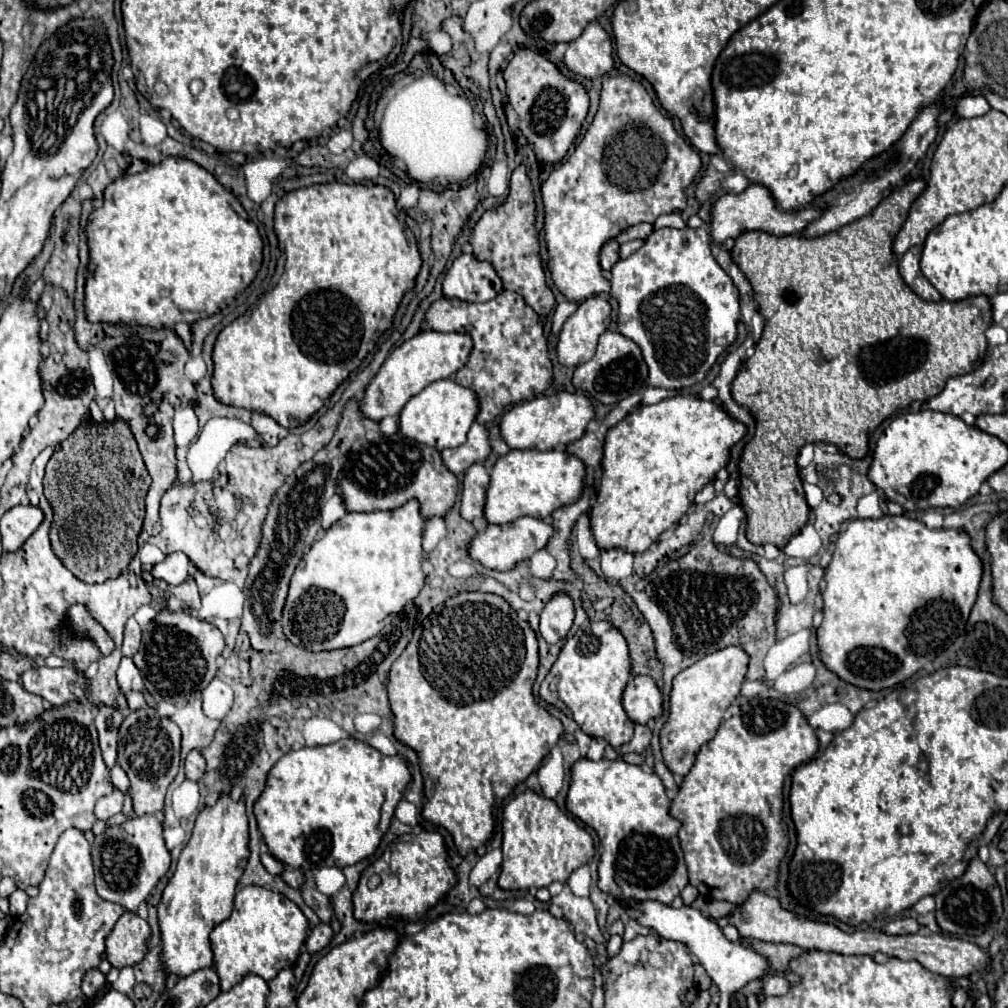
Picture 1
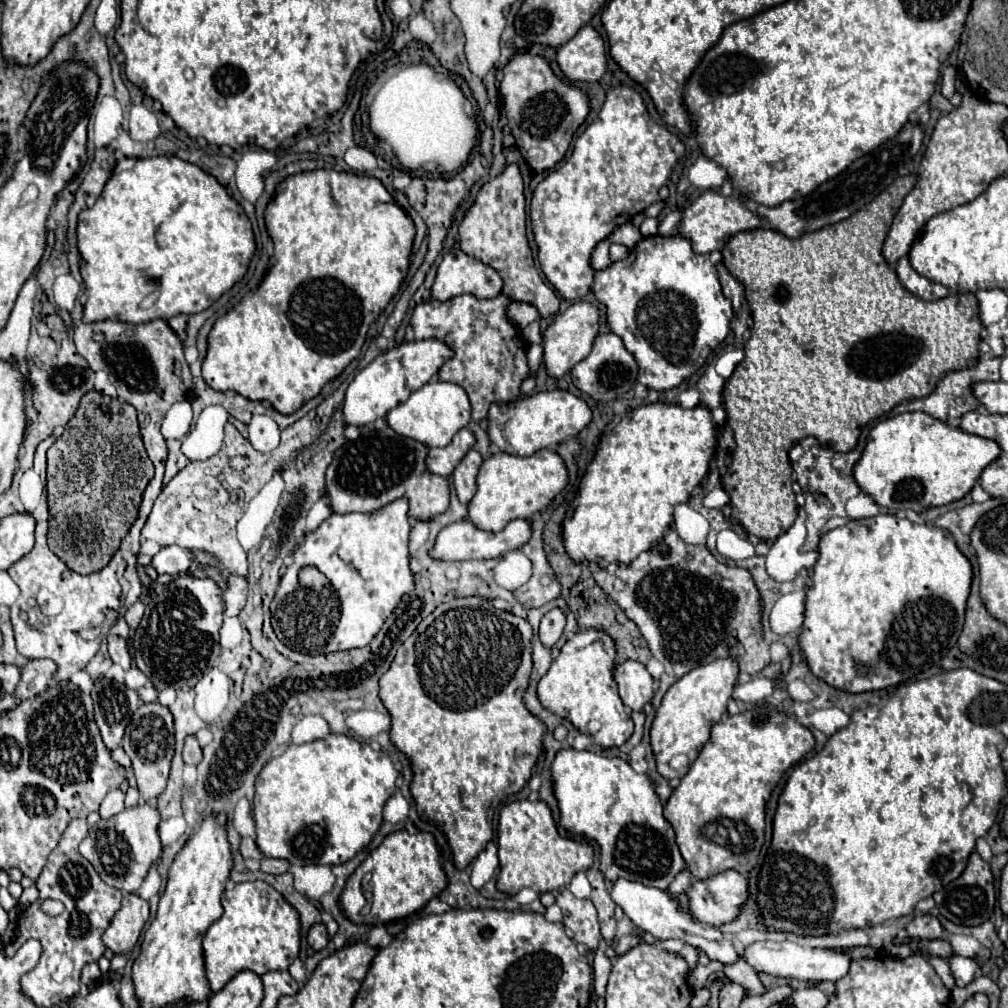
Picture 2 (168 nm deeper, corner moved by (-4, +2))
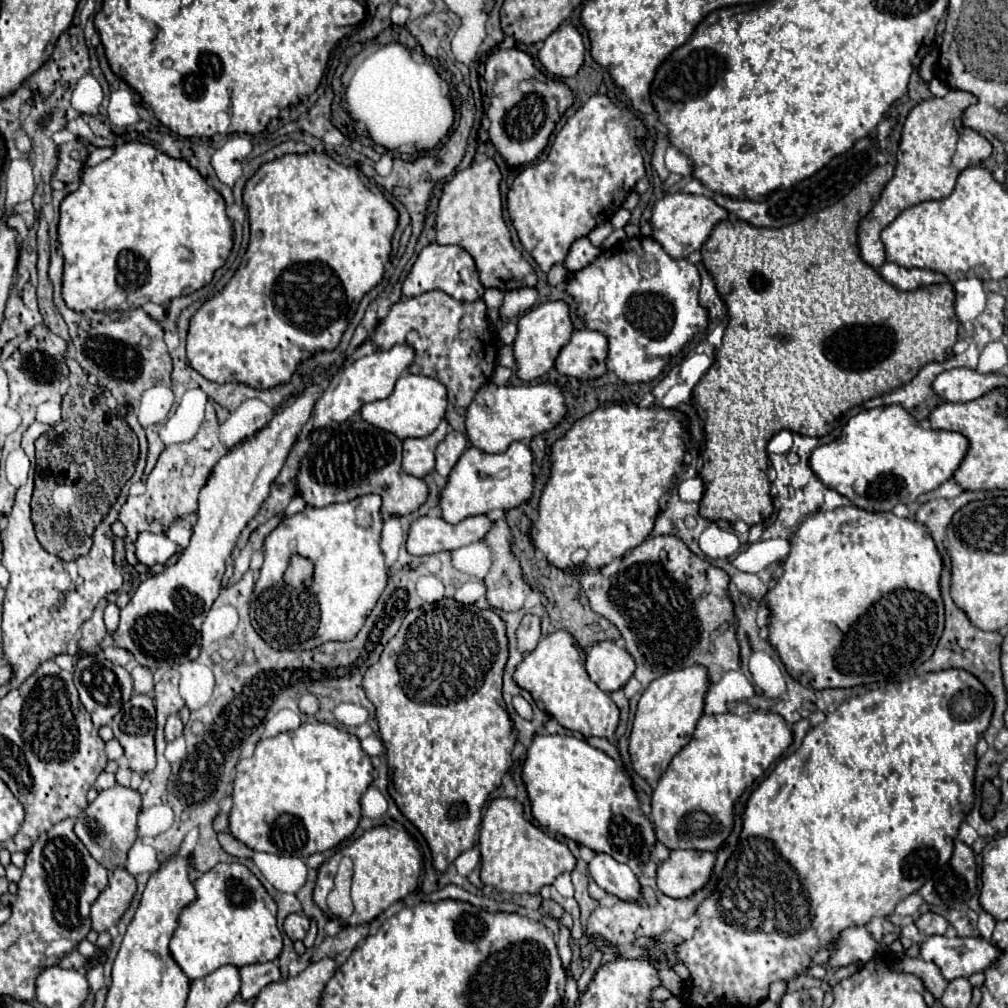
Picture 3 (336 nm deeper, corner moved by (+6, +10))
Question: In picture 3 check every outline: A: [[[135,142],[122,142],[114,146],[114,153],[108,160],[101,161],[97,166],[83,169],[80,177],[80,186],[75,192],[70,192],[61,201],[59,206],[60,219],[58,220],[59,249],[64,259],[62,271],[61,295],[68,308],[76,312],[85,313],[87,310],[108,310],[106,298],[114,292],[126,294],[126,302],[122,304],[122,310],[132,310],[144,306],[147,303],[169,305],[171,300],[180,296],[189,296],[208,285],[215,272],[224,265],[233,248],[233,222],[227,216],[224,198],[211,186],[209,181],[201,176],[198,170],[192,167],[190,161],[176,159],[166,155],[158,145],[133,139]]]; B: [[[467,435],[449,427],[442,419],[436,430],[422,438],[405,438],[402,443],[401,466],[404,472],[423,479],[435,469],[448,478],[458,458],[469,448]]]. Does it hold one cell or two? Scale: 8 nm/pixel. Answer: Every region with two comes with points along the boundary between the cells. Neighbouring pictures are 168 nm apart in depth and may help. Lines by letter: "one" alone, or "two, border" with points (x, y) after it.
A: one
B: two, border (450, 428), (435, 446), (435, 468)

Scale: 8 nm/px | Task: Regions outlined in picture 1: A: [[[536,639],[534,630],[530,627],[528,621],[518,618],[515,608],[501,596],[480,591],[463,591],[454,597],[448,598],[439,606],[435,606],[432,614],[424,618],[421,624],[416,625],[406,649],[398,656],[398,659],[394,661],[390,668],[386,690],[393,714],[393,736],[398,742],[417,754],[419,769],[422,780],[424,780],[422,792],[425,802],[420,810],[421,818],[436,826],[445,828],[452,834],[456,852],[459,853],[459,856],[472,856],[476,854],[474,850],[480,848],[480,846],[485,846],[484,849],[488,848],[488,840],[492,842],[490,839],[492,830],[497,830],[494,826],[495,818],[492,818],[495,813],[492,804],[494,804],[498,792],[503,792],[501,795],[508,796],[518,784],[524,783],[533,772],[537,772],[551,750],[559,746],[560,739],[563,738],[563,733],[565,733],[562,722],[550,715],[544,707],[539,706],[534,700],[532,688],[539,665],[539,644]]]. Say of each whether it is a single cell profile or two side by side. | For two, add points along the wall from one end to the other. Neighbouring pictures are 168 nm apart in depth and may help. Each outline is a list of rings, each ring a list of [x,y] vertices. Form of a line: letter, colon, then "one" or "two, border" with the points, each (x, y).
A: one

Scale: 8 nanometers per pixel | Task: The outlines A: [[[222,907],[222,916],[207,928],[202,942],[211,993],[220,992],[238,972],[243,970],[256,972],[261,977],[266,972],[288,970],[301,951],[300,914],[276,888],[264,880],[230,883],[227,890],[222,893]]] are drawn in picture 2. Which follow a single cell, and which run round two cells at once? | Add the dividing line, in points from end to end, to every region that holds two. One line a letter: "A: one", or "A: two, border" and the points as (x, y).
A: one

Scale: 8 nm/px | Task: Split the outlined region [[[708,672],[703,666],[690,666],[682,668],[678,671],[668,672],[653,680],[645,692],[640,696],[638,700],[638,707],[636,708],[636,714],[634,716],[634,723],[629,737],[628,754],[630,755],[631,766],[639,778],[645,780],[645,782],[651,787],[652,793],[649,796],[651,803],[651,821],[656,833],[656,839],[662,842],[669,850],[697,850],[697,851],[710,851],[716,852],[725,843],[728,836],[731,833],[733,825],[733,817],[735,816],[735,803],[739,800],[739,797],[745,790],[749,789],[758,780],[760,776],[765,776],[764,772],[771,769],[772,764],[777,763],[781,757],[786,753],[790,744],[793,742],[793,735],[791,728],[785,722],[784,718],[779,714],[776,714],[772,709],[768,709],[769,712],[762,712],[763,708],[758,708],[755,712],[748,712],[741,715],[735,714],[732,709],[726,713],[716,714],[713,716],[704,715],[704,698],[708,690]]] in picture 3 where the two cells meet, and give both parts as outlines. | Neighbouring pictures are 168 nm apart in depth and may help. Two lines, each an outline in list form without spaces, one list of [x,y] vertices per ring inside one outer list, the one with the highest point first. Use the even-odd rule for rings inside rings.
[[[690,666],[656,678],[640,696],[630,732],[628,754],[634,773],[645,780],[652,790],[674,755],[692,738],[696,724],[704,713],[708,683],[706,668]]]
[[[758,708],[755,712],[748,712],[741,715],[735,714],[732,709],[726,713],[716,714],[713,716],[704,715],[698,720],[696,728],[692,733],[692,738],[688,741],[688,744],[684,746],[681,750],[674,755],[674,758],[670,761],[670,765],[666,768],[664,774],[660,778],[655,789],[652,790],[651,795],[649,796],[649,801],[651,803],[651,821],[656,833],[656,839],[659,842],[662,842],[669,850],[697,850],[697,851],[710,851],[716,852],[721,846],[725,843],[728,836],[731,833],[733,825],[733,817],[735,816],[735,803],[739,800],[739,797],[744,793],[745,790],[749,789],[755,783],[755,780],[758,780],[760,776],[765,776],[764,772],[771,769],[772,764],[777,763],[781,757],[786,753],[786,750],[789,748],[790,744],[793,742],[793,735],[791,728],[785,722],[784,718],[779,714],[776,714],[772,709],[768,709],[769,712],[762,712],[763,708]]]

